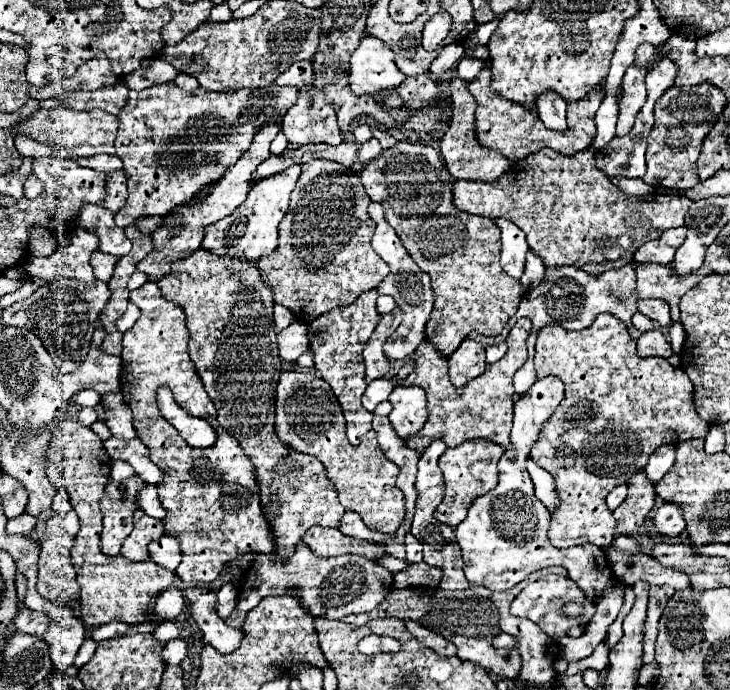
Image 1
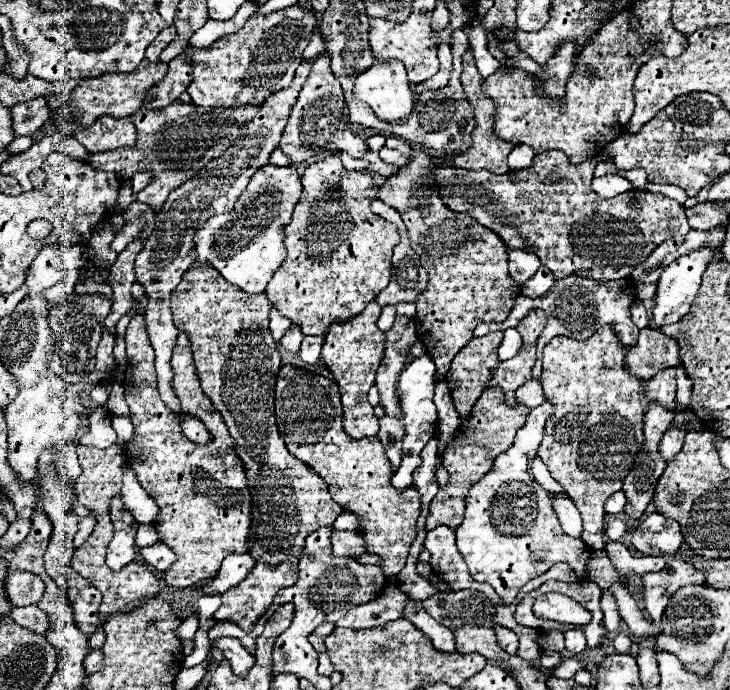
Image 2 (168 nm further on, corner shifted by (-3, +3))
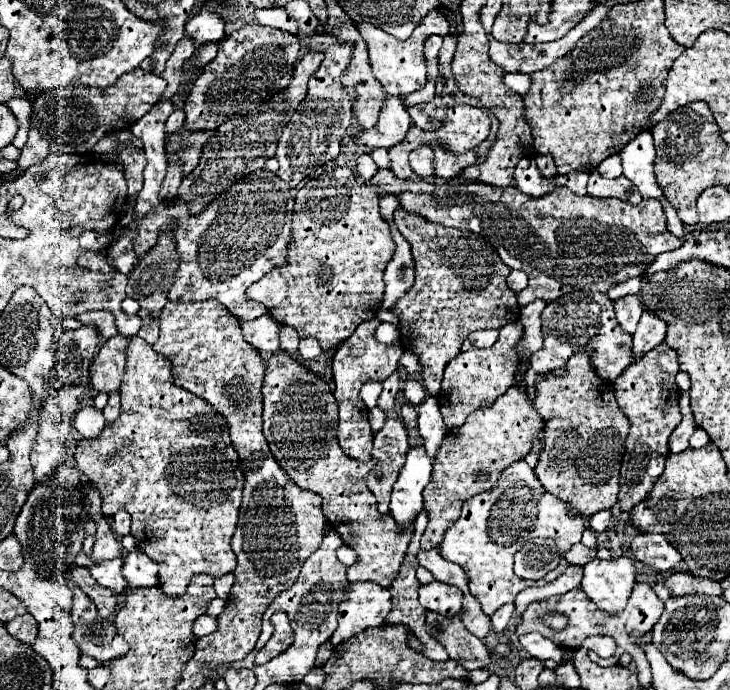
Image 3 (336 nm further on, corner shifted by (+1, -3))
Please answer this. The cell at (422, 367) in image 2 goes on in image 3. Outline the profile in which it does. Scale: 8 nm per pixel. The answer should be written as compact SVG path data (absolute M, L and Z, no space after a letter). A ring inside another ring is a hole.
M410 449L390 499L390 515L400 527L410 527L422 511L422 489L426 487L430 473L432 459L426 455L426 449Z

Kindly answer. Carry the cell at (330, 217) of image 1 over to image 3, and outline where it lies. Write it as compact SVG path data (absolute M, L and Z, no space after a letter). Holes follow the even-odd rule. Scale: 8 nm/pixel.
M338 167L330 173L324 173L316 179L310 179L298 193L296 193L296 209L294 209L294 219L292 219L292 237L294 241L288 245L288 255L286 255L286 263L284 265L278 265L274 267L272 271L268 271L268 275L264 275L260 281L256 281L254 285L248 287L248 297L266 305L268 313L280 323L280 325L290 325L298 331L300 337L316 337L322 345L322 351L328 351L336 345L340 345L342 341L348 339L348 335L352 335L356 331L356 327L362 323L362 321L368 321L372 317L376 317L376 313L380 311L380 305L382 305L382 295L384 295L384 267L388 265L388 259L392 257L392 251L394 251L394 243L392 243L392 237L390 237L390 227L388 223L382 219L380 211L378 211L378 195L376 191L366 185L358 175L354 175L352 169L348 167Z

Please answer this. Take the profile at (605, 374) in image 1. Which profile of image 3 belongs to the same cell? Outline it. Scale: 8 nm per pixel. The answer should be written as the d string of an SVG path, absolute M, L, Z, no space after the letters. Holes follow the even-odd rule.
M578 353L568 359L564 377L540 375L536 391L534 407L546 419L544 449L536 465L540 483L584 517L612 509L618 503L620 455L628 435L628 419L618 409L612 383L592 371L588 353Z

